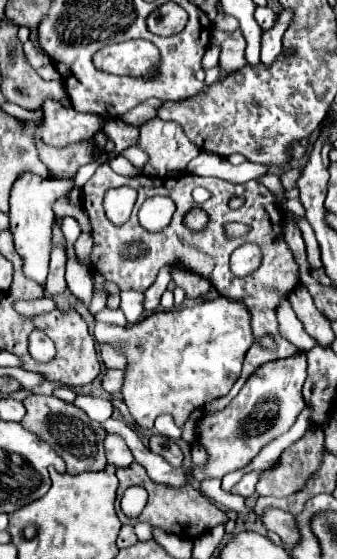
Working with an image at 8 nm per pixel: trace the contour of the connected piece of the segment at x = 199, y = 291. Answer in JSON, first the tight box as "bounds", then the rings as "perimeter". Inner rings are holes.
{"bounds":[172,268,210,298],"perimeter":[[[172,268],[172,280],[186,292],[186,298],[204,298],[210,292],[210,282],[198,274],[188,274],[188,270]]]}

